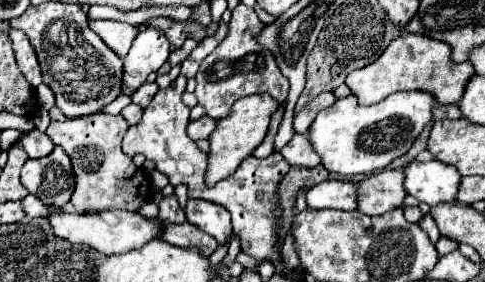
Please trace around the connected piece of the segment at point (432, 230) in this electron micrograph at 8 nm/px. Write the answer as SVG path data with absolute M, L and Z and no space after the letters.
M426 214L424 216L426 220L422 220L422 224L418 224L426 234L428 234L428 238L430 238L430 242L432 244L436 244L438 242L438 238L440 238L440 232L438 232L438 226L434 224L434 220L432 220L432 216L430 214Z

